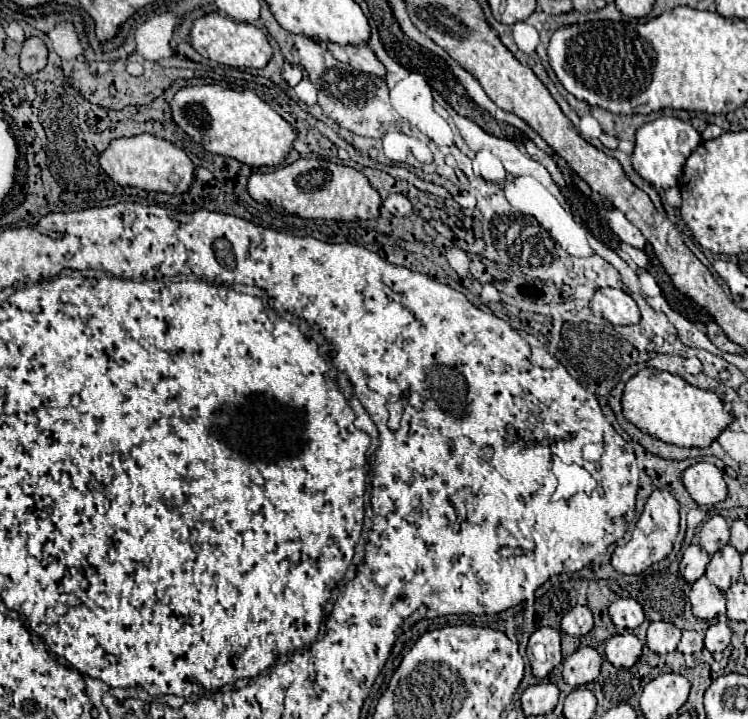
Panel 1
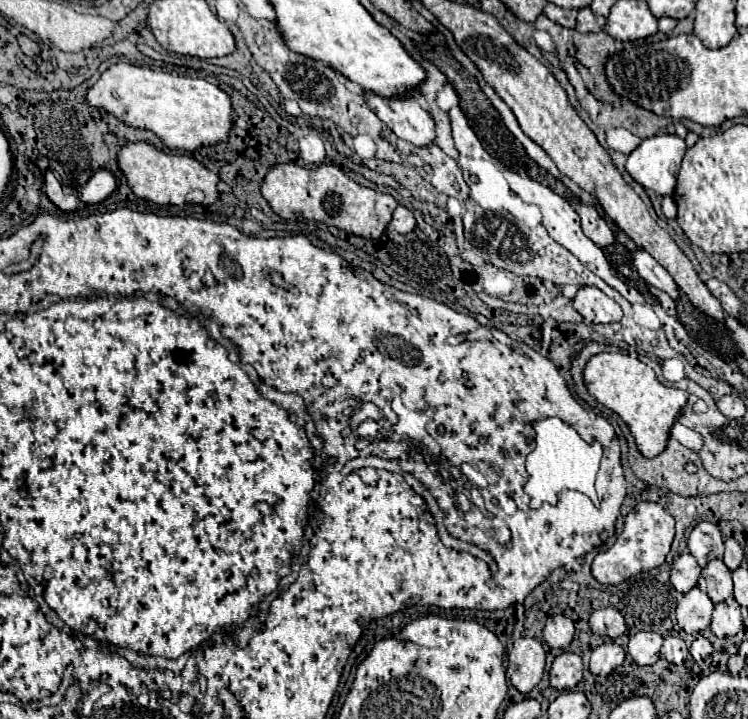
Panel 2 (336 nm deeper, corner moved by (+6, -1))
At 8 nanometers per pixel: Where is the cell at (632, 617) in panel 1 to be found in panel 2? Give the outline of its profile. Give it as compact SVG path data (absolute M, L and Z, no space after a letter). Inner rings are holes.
M599 608L599 610L595 610L591 614L591 618L589 618L589 626L591 626L591 630L595 634L607 636L611 640L619 638L627 630L621 612L615 610L615 608Z

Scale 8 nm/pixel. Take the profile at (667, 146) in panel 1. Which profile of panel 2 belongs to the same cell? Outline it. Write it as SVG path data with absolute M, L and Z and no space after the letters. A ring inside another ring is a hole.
M661 134L661 136L653 136L653 138L645 138L627 158L625 170L631 174L631 178L641 184L645 190L653 190L659 196L671 196L675 192L675 180L677 180L677 172L683 160L683 154L687 150L687 144L683 138L675 136L675 134Z

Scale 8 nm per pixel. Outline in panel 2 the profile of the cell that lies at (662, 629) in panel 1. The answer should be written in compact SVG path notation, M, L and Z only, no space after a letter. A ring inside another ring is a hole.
M637 632L629 640L629 654L639 666L649 666L659 660L659 650L663 644L663 636L657 632Z

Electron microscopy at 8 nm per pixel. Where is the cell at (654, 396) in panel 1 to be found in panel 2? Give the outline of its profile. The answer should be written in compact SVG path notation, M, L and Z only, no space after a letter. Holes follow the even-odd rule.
M603 352L593 356L587 362L583 376L589 394L599 404L607 406L623 418L637 442L639 452L645 458L655 458L667 448L671 426L681 416L681 410L689 398L685 390L663 386L647 364L619 352Z

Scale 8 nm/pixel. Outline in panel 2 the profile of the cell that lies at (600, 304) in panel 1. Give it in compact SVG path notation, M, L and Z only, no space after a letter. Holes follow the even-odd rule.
M581 286L573 308L585 318L585 324L609 324L623 318L621 306L595 286Z

